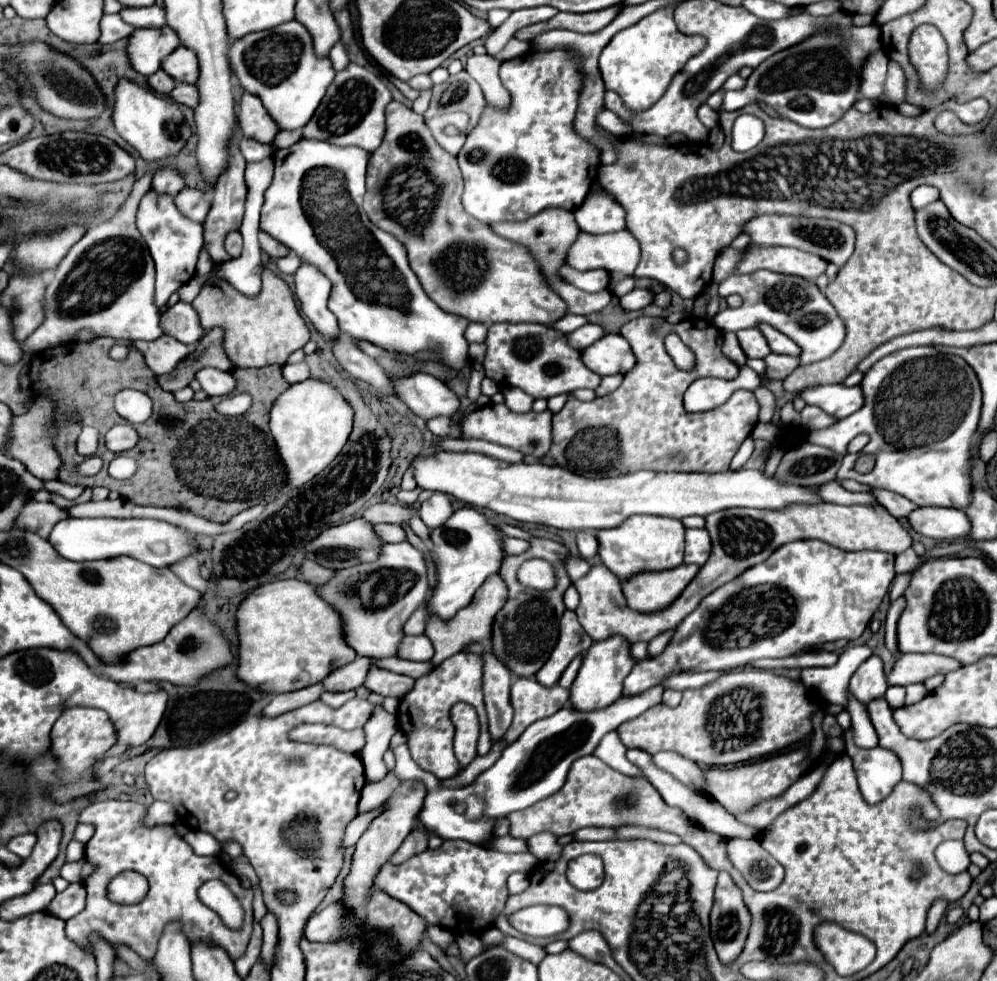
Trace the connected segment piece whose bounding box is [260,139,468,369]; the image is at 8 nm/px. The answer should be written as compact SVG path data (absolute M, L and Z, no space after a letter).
M300 139L298 143L294 143L288 149L278 149L272 159L276 165L274 171L274 179L272 185L266 189L264 193L264 205L262 205L262 217L260 217L260 229L266 231L268 235L272 235L274 239L278 239L280 243L284 243L286 247L290 247L304 263L310 263L314 267L318 267L332 283L332 291L330 291L330 299L328 299L328 309L338 317L340 321L340 331L352 339L366 339L374 345L380 345L382 349L392 349L392 351L400 351L400 353L416 353L422 349L440 349L442 359L446 361L448 367L452 369L460 369L466 361L468 361L468 341L464 337L464 329L468 325L468 319L460 317L460 315L452 315L442 311L440 307L436 307L436 303L432 303L432 299L428 299L428 295L424 293L424 289L420 287L418 277L414 275L414 271L408 265L408 257L404 251L404 245L400 241L396 241L392 235L388 235L386 231L380 231L364 213L362 209L362 195L364 195L364 173L366 173L366 163L368 163L370 153L364 153L364 149L360 147L332 147L330 143L324 141L308 141L308 139Z

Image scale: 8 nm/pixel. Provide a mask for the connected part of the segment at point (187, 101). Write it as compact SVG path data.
M178 83L178 85L170 91L170 97L172 97L176 103L188 105L188 107L196 107L196 103L198 103L198 91L196 91L196 85Z

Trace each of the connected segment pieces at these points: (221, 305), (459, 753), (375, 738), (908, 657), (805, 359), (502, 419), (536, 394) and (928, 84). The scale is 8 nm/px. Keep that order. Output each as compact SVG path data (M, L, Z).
M268 269L262 273L262 293L256 299L248 299L228 287L228 283L212 279L192 301L192 307L204 331L214 327L224 329L224 351L234 367L284 365L288 355L304 347L310 339L310 331L298 313L290 287Z
M456 703L450 711L452 723L456 727L456 739L454 739L454 751L456 751L456 759L460 763L460 771L462 773L478 755L476 751L476 743L478 743L478 715L476 709L472 709L466 703Z
M376 705L372 719L368 719L368 723L364 725L366 747L362 753L362 763L364 763L364 773L368 779L380 781L386 777L388 769L384 767L382 755L388 749L396 729L398 729L396 715L390 715L382 705Z
M906 653L900 655L894 669L888 675L890 685L910 685L910 683L924 683L932 675L946 675L950 671L960 669L962 665L944 655L936 653Z
M756 271L752 275L730 275L728 279L724 279L719 284L718 294L728 297L732 293L740 295L744 299L744 303L738 309L726 309L726 331L740 331L740 329L748 329L748 327L758 327L760 323L768 323L774 329L778 329L780 333L788 335L792 341L796 341L796 345L802 349L800 365L810 365L814 361L822 361L822 359L830 357L844 341L844 323L838 319L836 309L824 297L824 293L820 293L820 289L806 279L788 277L788 275L772 273L772 271Z
M486 405L482 409L476 409L468 415L464 415L462 419L462 431L466 439L484 439L484 441L492 441L498 445L506 445L512 447L516 451L520 451L522 455L532 455L536 459L544 457L552 445L552 411L542 411L542 413L534 413L530 411L530 415L516 415L512 411L508 411L506 405Z
M494 323L488 327L486 345L486 377L496 383L518 387L534 399L548 399L560 393L572 393L576 389L596 389L600 385L600 375L582 363L580 351L568 347L564 333L548 325Z
M920 25L910 38L910 61L920 73L922 85L926 89L934 89L946 77L946 43L932 25Z

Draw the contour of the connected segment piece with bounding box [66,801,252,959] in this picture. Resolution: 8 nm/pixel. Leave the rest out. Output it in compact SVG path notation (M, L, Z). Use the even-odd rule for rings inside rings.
M104 801L104 803L92 803L88 805L82 813L80 813L80 823L92 823L96 827L96 833L94 837L86 843L86 859L90 863L96 863L98 869L84 879L84 887L88 891L88 899L86 899L86 909L78 915L74 915L72 919L66 921L66 935L76 941L76 943L82 943L82 947L86 947L88 951L90 945L88 945L88 935L92 931L100 933L104 939L108 939L112 945L114 943L126 943L130 945L140 957L144 959L152 959L154 953L156 953L156 943L160 939L160 931L164 929L164 925L172 919L178 919L182 923L182 929L186 933L186 937L190 941L194 939L208 939L216 945L222 945L226 947L226 951L230 953L232 959L240 957L248 945L248 939L250 939L250 931L252 931L252 889L244 889L240 885L240 879L228 869L222 865L222 861L218 857L200 857L196 855L190 845L176 835L176 831L172 831L172 825L162 825L162 827L152 827L152 829L146 829L142 827L142 813L146 813L146 807L140 805L140 803L134 803L134 801ZM120 871L136 871L136 873L142 873L148 883L150 883L150 891L148 895L144 897L142 903L134 905L134 907L120 907L112 901L108 901L106 897L106 885L110 883L110 879L114 875L118 875ZM210 879L220 879L224 885L228 885L228 889L236 895L236 899L240 901L242 909L244 909L244 923L240 929L230 929L224 925L224 921L220 919L220 915L216 911L212 911L210 907L206 907L200 899L198 899L198 889L202 883L210 881Z

